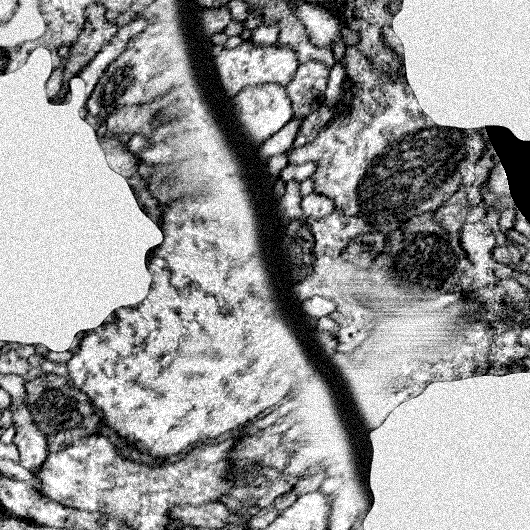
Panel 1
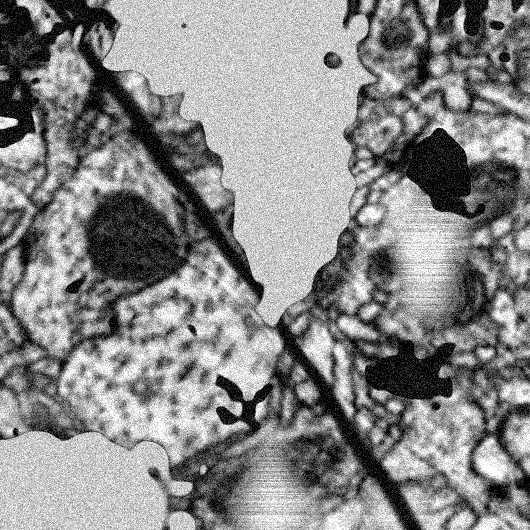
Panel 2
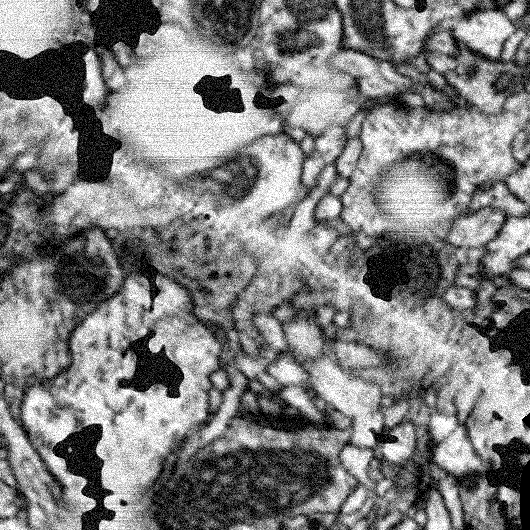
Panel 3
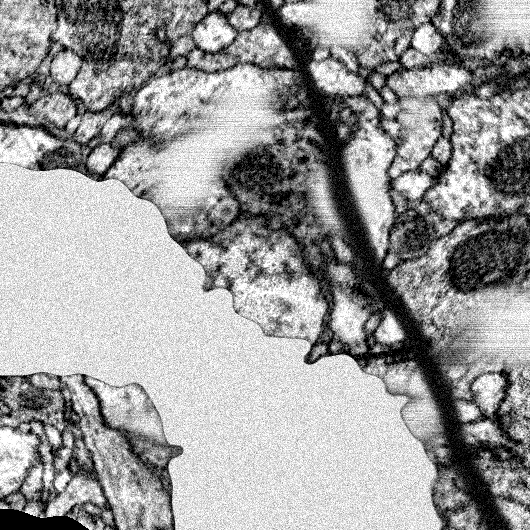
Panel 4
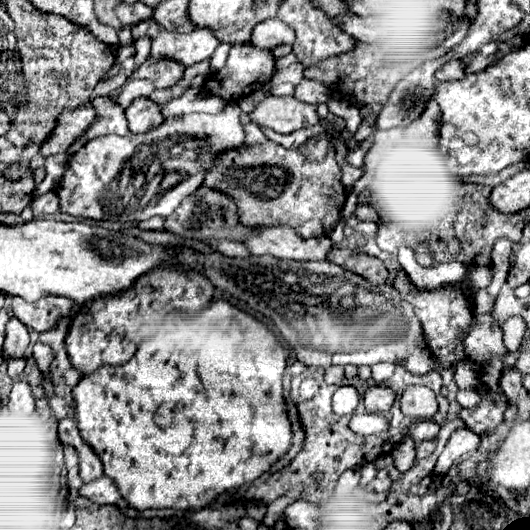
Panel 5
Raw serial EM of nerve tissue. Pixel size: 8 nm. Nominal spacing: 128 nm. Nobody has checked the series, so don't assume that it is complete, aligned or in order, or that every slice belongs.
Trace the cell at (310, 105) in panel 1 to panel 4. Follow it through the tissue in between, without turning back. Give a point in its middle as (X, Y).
(443, 79)

